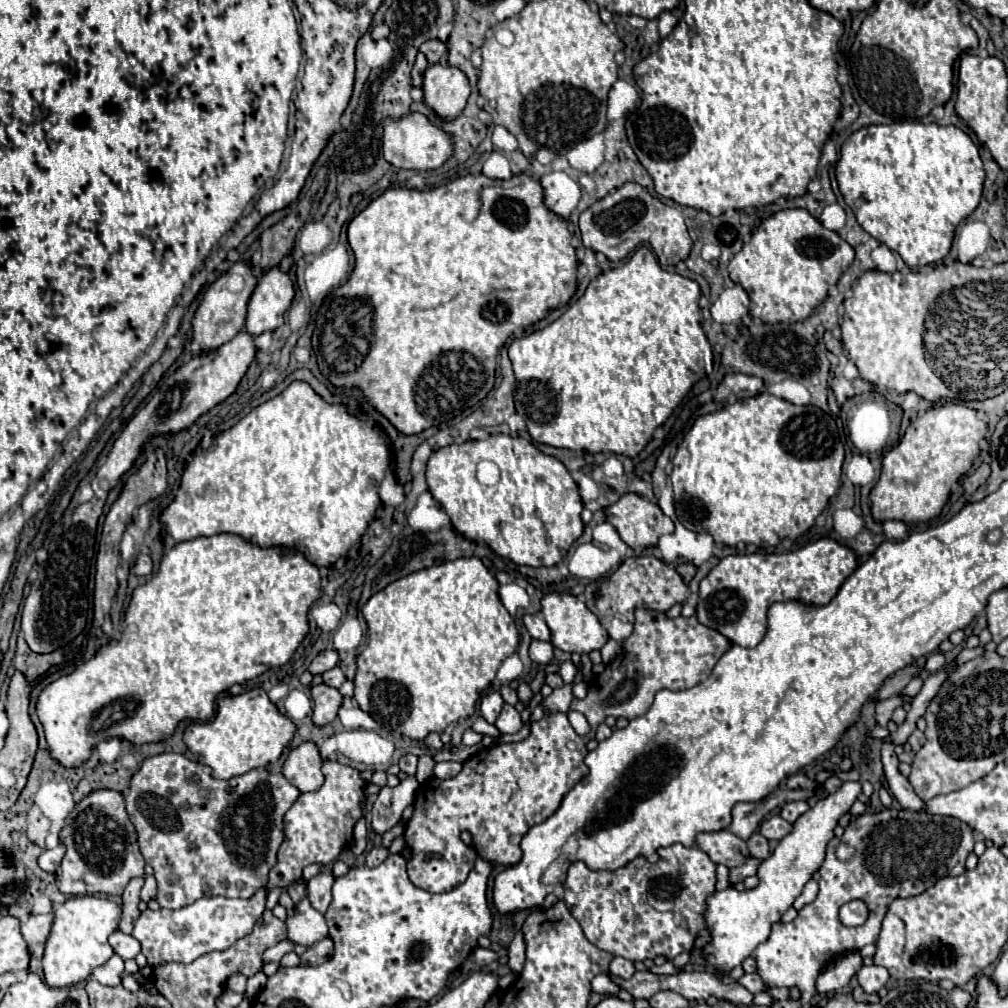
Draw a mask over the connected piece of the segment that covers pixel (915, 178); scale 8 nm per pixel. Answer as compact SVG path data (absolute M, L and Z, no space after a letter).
M912 120L886 126L872 124L854 132L842 144L840 160L836 162L836 180L844 202L852 208L858 224L872 238L898 252L910 268L918 268L932 264L950 252L954 228L968 218L980 202L984 168L978 148L960 128Z

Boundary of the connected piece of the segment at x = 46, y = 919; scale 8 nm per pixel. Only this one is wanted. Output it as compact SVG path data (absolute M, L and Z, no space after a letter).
M52 914L46 916L30 916L26 922L22 922L22 936L28 944L28 952L30 952L30 960L40 960L42 952L44 952L44 942L48 938L50 932L50 924L52 924Z

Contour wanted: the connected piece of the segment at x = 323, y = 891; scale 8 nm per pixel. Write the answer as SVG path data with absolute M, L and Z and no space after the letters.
M320 872L308 880L308 900L320 914L324 914L332 902L332 882L334 876L328 872Z

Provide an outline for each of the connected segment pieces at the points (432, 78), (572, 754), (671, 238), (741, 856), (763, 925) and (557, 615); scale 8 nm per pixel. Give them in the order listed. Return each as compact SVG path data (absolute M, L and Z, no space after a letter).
M444 62L428 66L424 74L424 104L444 122L452 122L460 116L470 96L468 78L454 66Z
M554 712L544 714L542 720L532 722L528 738L510 744L494 744L490 748L482 748L478 754L464 762L464 768L458 776L440 780L428 778L420 784L418 796L414 802L414 814L410 822L406 822L404 840L412 852L412 860L408 862L408 876L414 886L426 892L448 892L460 886L462 866L454 864L454 844L460 844L460 832L468 830L474 836L474 848L478 854L490 854L490 864L510 866L520 860L520 838L528 832L530 826L544 822L550 818L562 798L588 774L588 766L584 764L588 736L578 736L568 722L568 714Z
M626 182L622 188L612 190L604 198L596 200L590 208L580 214L582 244L594 252L602 252L606 258L618 262L624 260L636 246L650 242L654 254L662 266L686 260L692 240L688 236L684 216L678 208L662 204L658 198L650 196L640 184Z
M730 830L700 834L696 838L696 846L704 850L714 864L724 864L728 868L744 866L744 862L748 862L750 858L746 842L734 836Z
M845 781L840 790L828 794L826 798L820 798L816 806L802 814L794 822L792 832L784 836L770 854L770 858L760 864L760 884L756 888L738 891L730 886L708 898L706 922L712 930L712 942L704 946L704 954L710 958L718 972L742 964L742 960L748 958L752 950L768 938L772 924L778 922L780 916L794 904L794 900L802 894L804 884L822 866L826 846L834 838L834 828L838 826L838 820L850 810L852 802L860 793L859 781Z
M550 592L542 598L542 616L552 632L552 646L564 650L564 652L576 652L576 654L588 654L592 650L600 650L606 640L608 632L600 626L598 618L586 608L586 604L572 594L558 594Z

